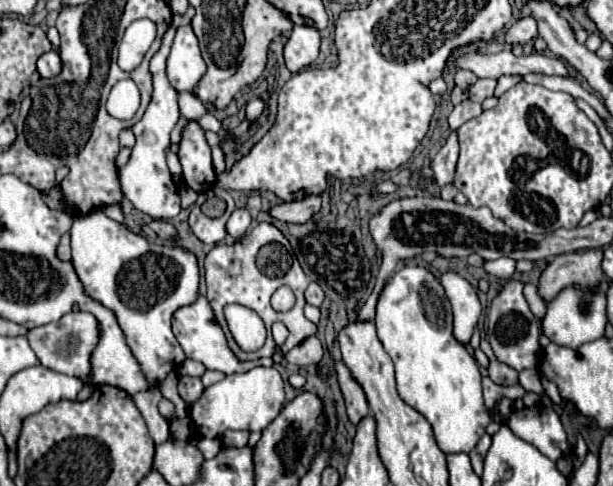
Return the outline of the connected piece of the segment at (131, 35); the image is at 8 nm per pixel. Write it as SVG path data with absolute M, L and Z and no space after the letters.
M136 21L126 29L118 57L118 65L122 71L126 67L134 71L142 63L146 51L154 41L154 35L156 35L156 25L152 25L150 21Z

